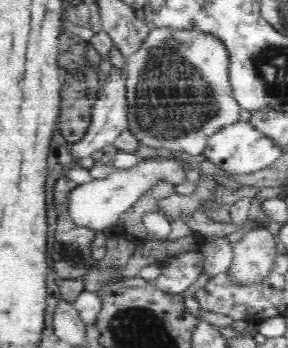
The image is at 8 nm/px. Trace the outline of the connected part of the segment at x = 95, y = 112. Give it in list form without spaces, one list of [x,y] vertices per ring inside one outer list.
[[[124,69],[111,71],[108,81],[98,91],[92,110],[92,121],[82,140],[73,144],[72,152],[77,158],[89,157],[118,138],[128,126],[126,86]]]

